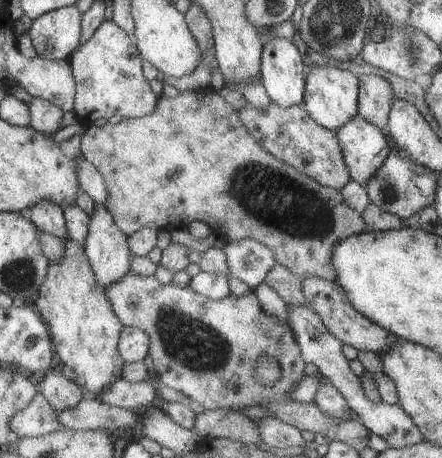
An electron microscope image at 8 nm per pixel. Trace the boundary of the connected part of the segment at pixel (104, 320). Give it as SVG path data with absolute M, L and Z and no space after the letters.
M41 201L41 203L30 208L27 214L40 231L51 233L51 235L60 237L65 241L66 253L63 261L50 263L47 279L39 291L39 296L33 302L35 302L43 319L50 325L55 352L76 373L76 382L84 391L85 397L97 398L97 395L101 395L107 387L111 387L115 381L119 381L122 377L125 360L123 359L123 354L119 351L119 345L125 324L115 313L114 305L111 303L105 287L99 285L98 278L95 277L95 271L89 261L89 257L87 257L86 245L81 245L81 243L71 239L67 229L64 208L57 205L55 201Z

